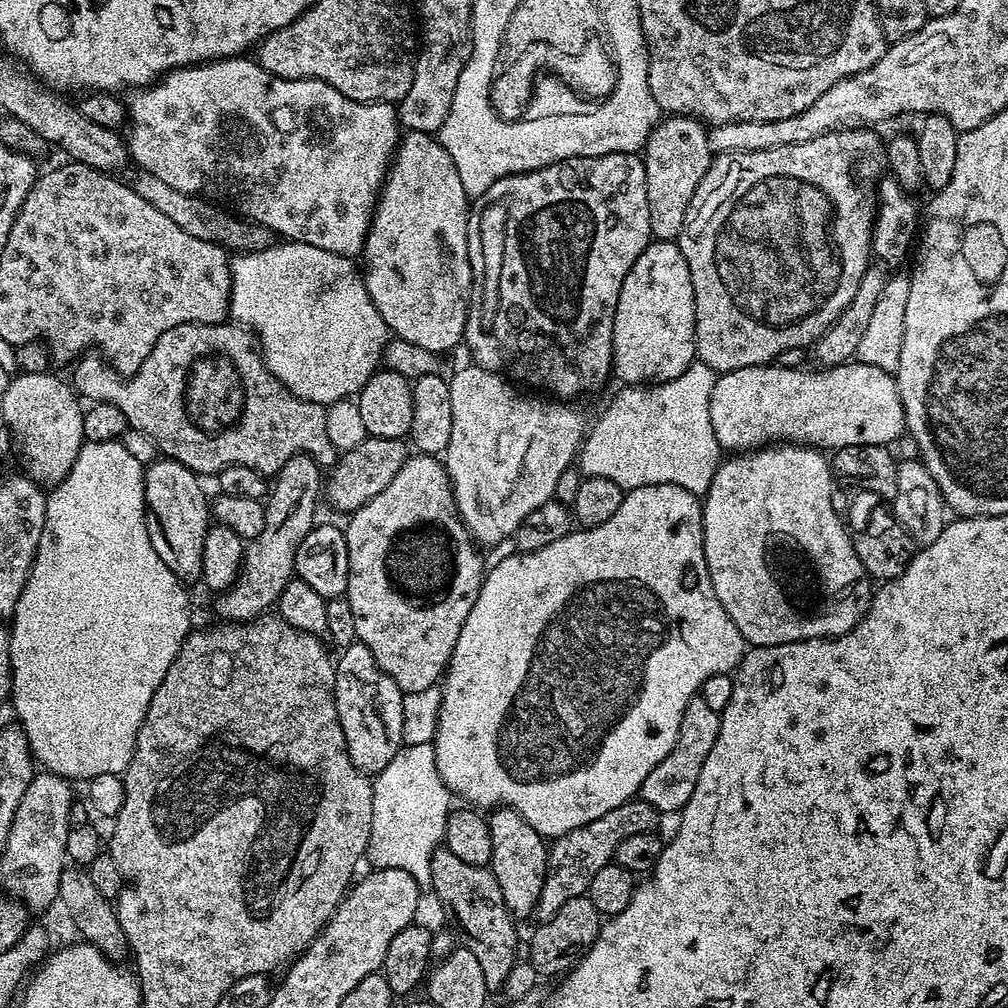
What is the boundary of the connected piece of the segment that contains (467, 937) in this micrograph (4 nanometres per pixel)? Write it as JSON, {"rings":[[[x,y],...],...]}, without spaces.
{"rings":[[[440,846],[430,858],[430,878],[432,879],[431,891],[436,892],[436,896],[448,907],[450,915],[456,919],[456,924],[460,927],[460,932],[464,935],[463,947],[474,954],[478,961],[478,966],[482,966],[482,978],[486,978],[486,986],[489,993],[496,994],[503,989],[504,984],[510,977],[512,967],[518,961],[516,955],[516,924],[517,921],[510,914],[506,902],[502,898],[502,890],[498,890],[498,882],[494,878],[491,867],[470,866],[467,862],[462,862],[450,850]]]}

